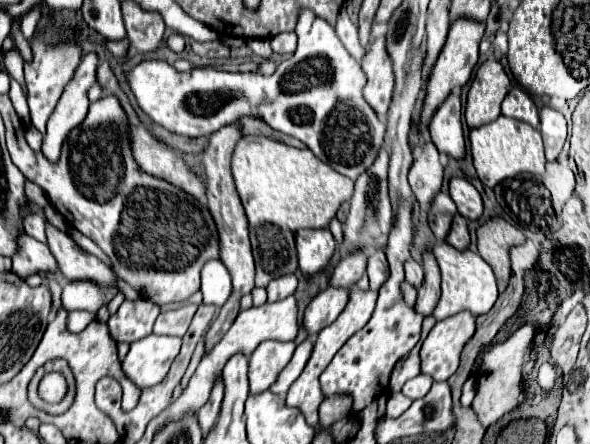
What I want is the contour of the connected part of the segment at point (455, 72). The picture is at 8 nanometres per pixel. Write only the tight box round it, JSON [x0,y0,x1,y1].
[422,18,486,130]

